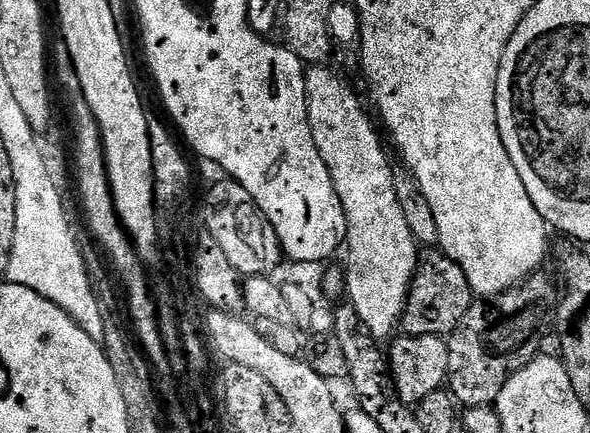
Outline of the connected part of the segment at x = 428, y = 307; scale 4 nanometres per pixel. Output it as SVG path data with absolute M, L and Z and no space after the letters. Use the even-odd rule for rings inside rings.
M427 248L419 255L419 263L407 293L407 303L403 309L401 330L407 336L450 336L461 324L461 316L469 312L473 295L469 280L461 272L459 265L442 249Z

